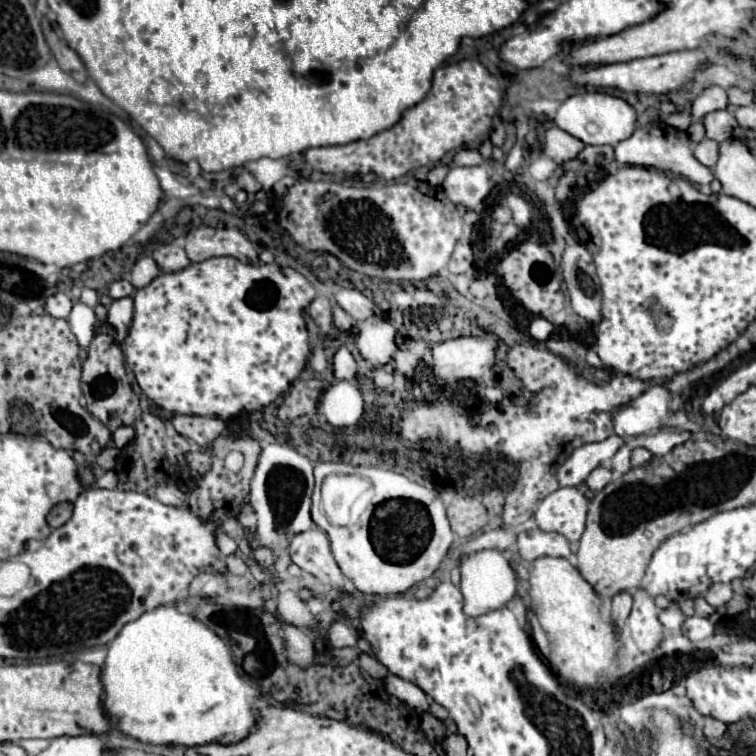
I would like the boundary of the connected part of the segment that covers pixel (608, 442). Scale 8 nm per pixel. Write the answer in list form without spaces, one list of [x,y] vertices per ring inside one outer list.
[[[612,434],[601,442],[584,444],[573,450],[566,462],[558,468],[560,486],[578,486],[586,480],[586,476],[602,462],[612,460],[616,450],[624,444],[624,438]]]

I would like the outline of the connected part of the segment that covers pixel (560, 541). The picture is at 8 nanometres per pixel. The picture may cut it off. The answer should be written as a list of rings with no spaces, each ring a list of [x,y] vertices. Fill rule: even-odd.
[[[528,530],[520,532],[516,538],[516,552],[526,562],[534,562],[536,558],[552,556],[552,558],[570,558],[572,548],[570,542],[558,532],[540,532]]]

